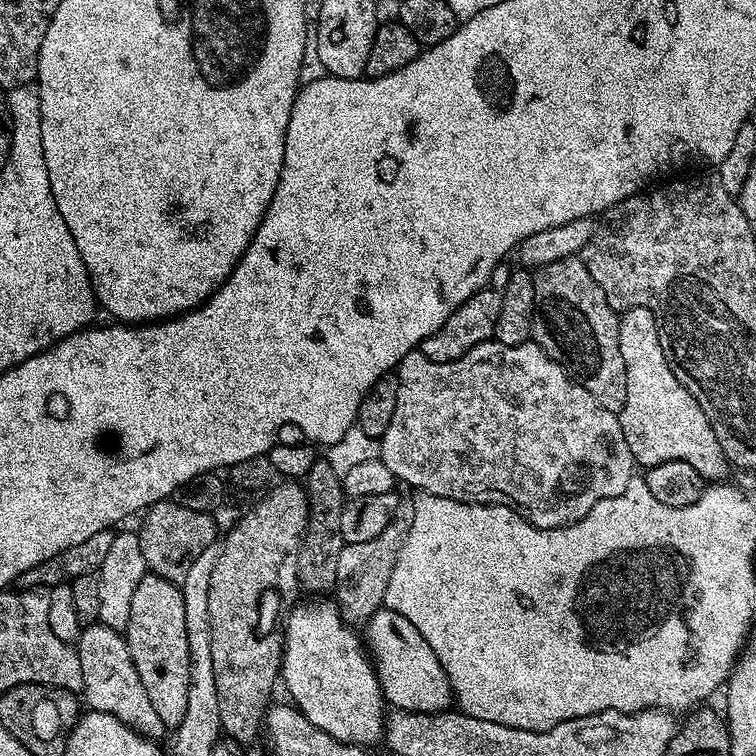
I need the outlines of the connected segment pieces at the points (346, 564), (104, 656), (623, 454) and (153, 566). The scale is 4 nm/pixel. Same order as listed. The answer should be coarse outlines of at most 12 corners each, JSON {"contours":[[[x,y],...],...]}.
{"contours":[[[411,499],[370,542],[338,554],[334,603],[367,625],[384,607],[406,534]],[[97,622],[74,647],[83,703],[166,736],[127,639]],[[534,342],[400,359],[401,485],[565,528],[620,497],[619,415]],[[159,500],[138,527],[148,572],[183,585],[213,547],[211,512]]]}

